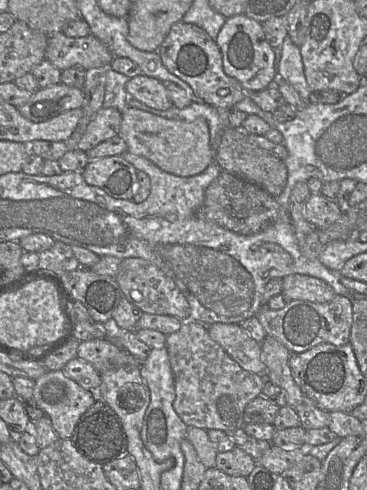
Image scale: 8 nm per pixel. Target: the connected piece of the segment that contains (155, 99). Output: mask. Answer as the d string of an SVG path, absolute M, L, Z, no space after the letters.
M144 74L129 78L126 91L130 97L149 107L158 110L167 110L173 107L173 102L164 82Z

